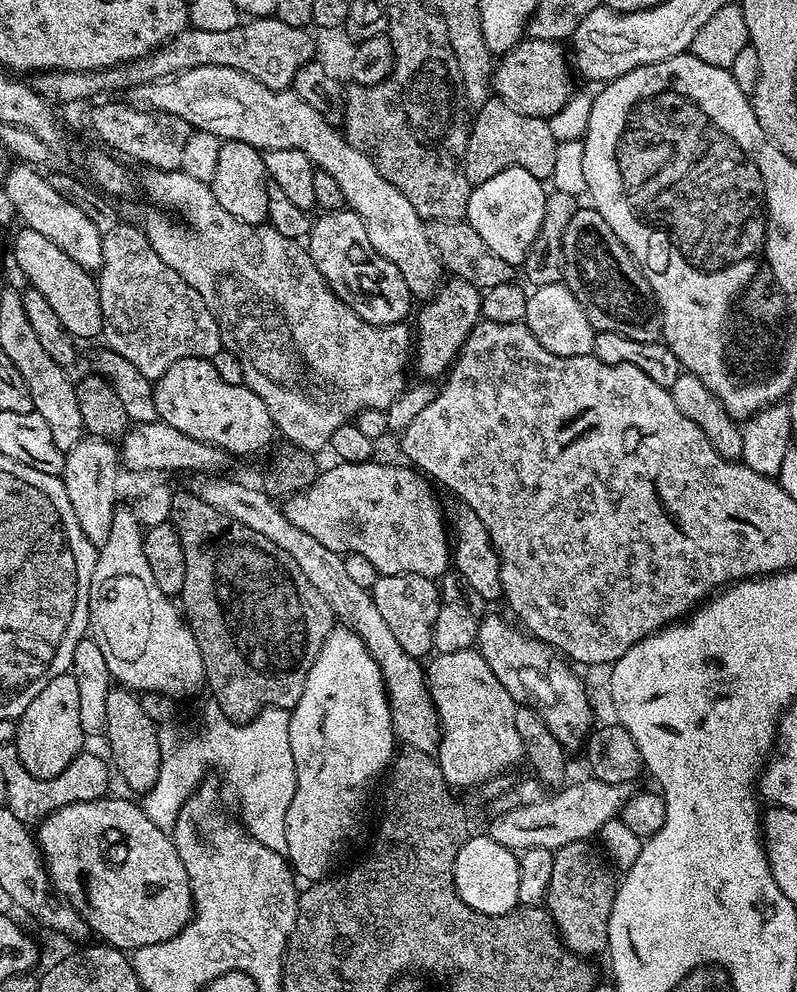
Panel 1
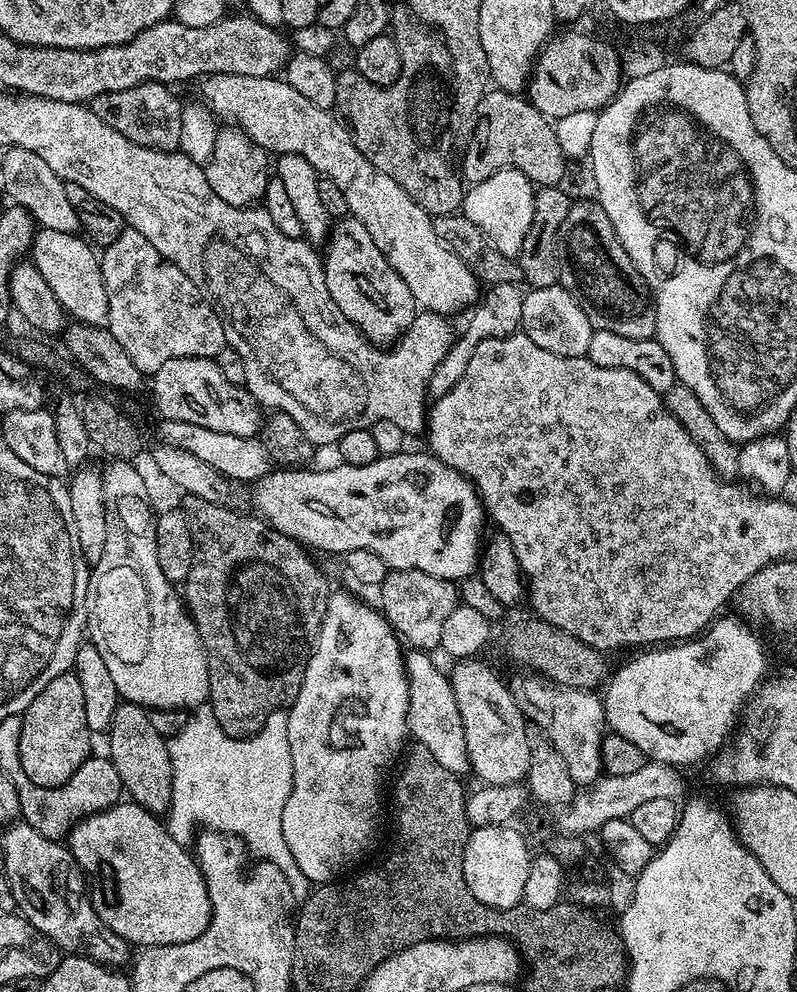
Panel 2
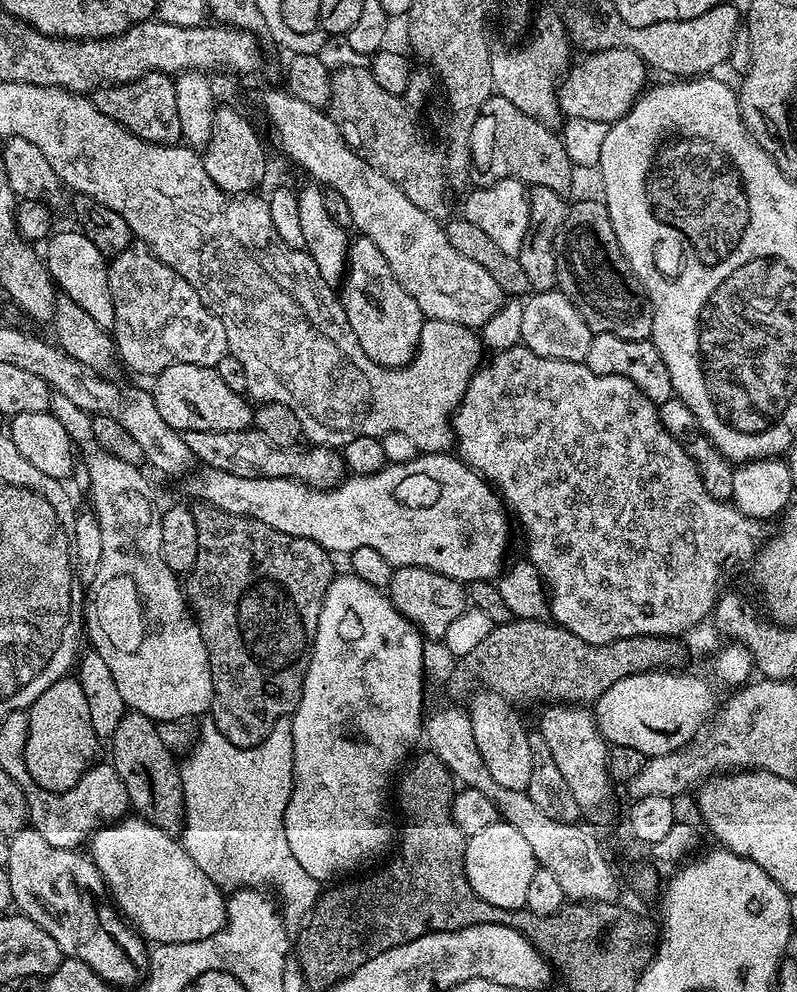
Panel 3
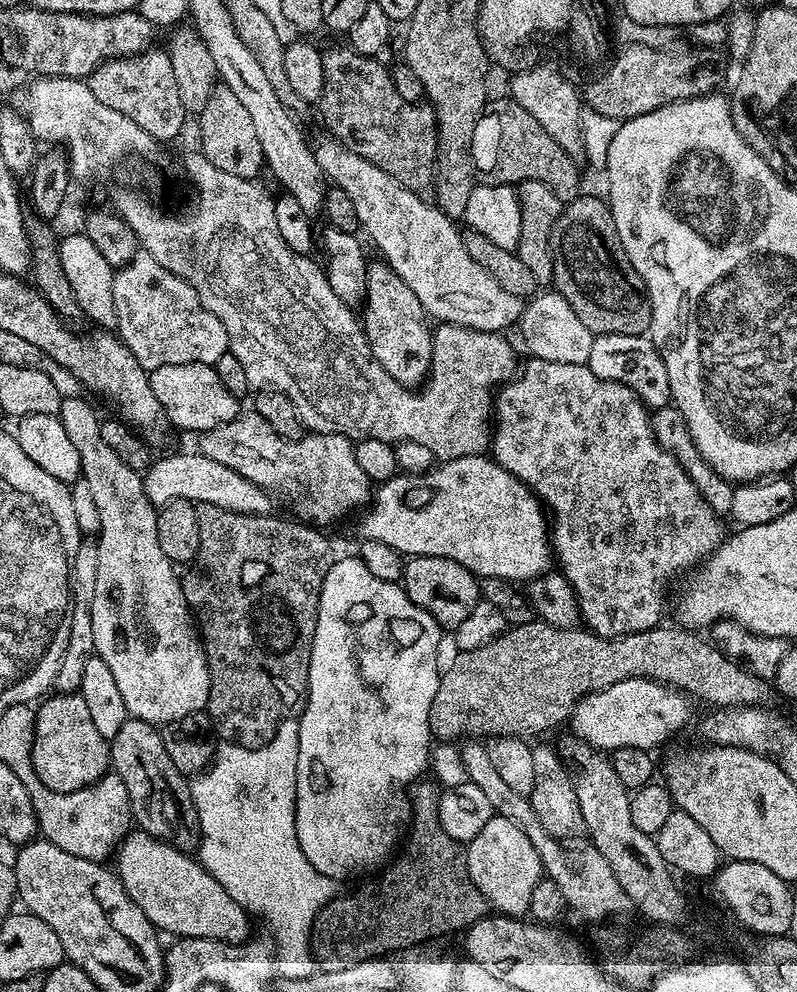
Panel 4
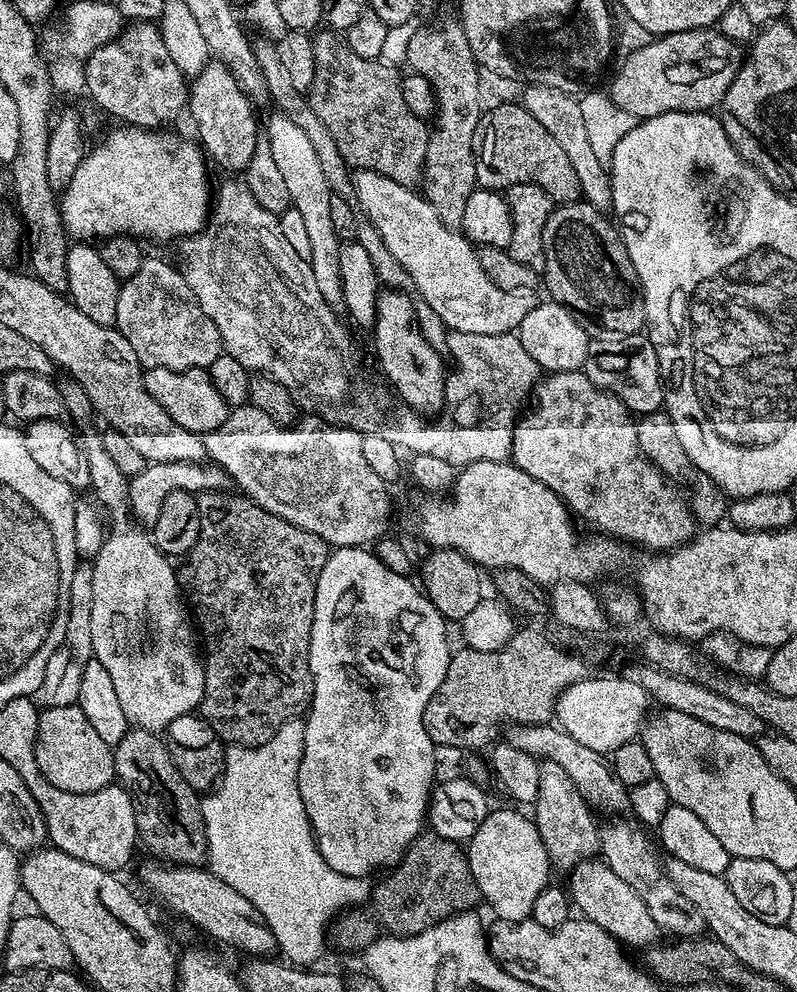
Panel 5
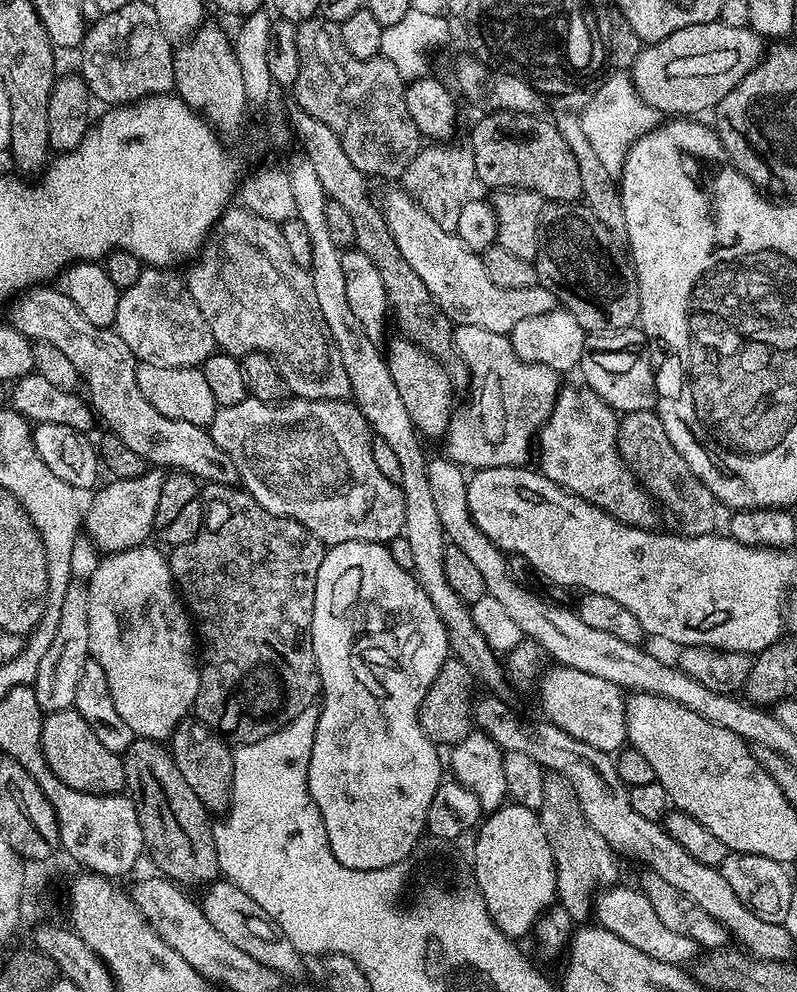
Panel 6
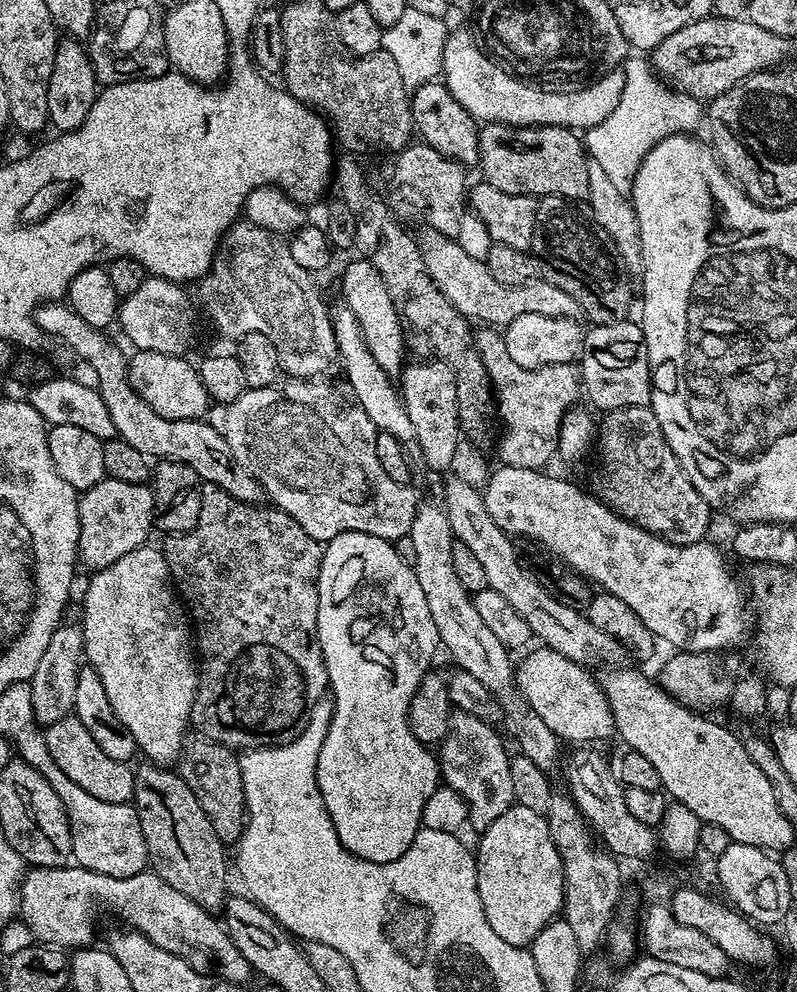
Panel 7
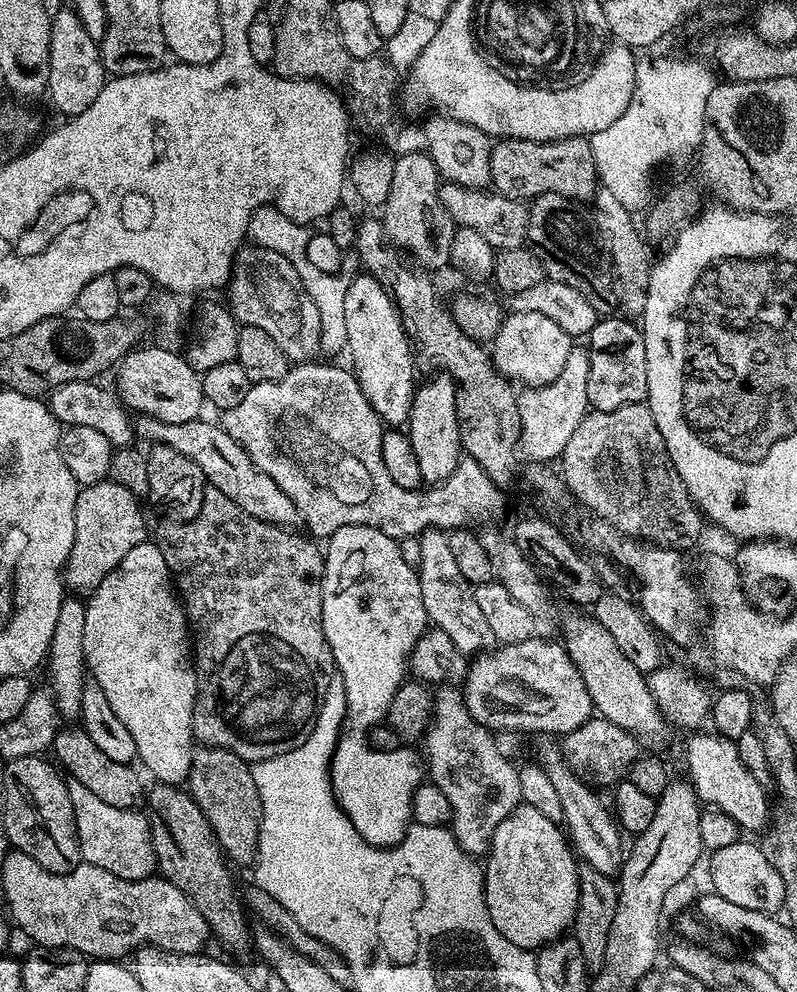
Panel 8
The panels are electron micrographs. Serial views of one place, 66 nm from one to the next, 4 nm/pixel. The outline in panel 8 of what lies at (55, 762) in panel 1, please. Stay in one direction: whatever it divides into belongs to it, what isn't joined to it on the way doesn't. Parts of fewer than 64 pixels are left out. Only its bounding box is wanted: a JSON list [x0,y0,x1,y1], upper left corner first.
[51,727,146,809]

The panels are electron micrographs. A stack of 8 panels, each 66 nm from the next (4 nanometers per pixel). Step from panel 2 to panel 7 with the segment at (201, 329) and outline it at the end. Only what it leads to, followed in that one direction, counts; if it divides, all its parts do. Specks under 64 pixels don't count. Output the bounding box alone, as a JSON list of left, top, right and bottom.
[118,274,197,356]

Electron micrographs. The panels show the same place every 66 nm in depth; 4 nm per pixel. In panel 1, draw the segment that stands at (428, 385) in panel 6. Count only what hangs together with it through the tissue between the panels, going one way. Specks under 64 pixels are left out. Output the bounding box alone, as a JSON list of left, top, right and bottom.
[306,208,414,326]

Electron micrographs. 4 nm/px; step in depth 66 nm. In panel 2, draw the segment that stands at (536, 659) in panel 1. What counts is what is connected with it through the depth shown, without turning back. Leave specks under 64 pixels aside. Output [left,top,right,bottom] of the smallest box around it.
[506,674,606,786]

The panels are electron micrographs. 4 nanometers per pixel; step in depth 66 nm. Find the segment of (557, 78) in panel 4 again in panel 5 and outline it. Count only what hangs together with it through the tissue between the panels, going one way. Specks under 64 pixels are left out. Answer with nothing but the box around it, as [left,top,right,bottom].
[522,83,612,213]

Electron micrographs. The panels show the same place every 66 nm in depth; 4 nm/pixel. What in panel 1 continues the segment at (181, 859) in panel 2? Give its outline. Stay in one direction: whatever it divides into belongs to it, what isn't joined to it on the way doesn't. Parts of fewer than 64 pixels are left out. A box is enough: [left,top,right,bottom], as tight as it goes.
[38,798,194,950]

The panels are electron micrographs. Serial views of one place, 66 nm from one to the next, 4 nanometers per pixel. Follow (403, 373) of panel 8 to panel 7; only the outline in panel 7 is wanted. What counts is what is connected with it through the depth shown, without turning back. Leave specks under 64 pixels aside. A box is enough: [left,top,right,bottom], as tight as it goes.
[340,258,406,373]

